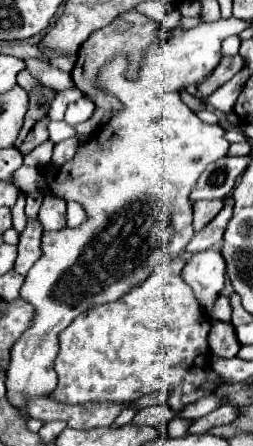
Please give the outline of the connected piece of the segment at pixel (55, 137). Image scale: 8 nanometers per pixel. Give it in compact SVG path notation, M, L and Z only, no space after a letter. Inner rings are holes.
M52 122L52 124L48 126L48 132L50 132L50 140L52 140L54 144L76 136L76 130L74 130L72 126L68 126L66 122Z

